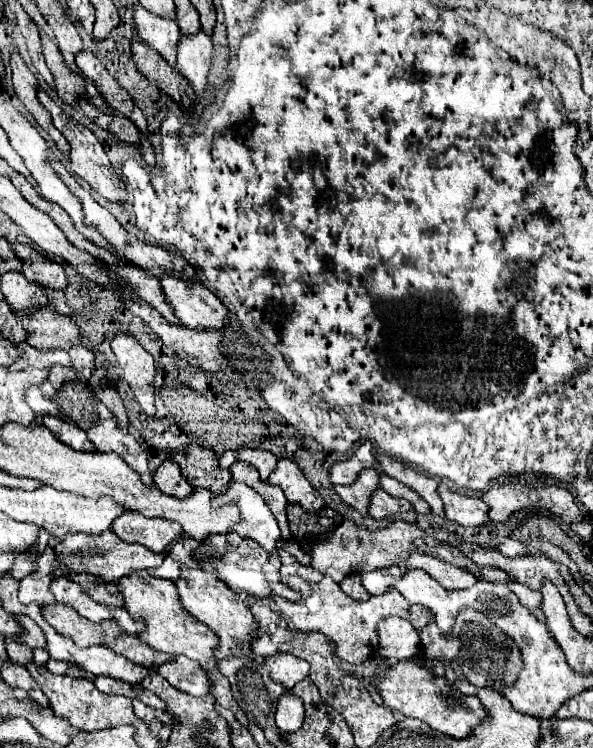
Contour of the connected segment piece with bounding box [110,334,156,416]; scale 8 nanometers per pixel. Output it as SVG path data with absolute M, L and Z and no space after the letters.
M116 334L110 346L136 402L148 416L154 416L154 358L130 334Z

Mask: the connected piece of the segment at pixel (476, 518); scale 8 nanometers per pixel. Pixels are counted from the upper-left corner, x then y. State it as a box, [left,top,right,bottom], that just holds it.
[438,486,488,526]

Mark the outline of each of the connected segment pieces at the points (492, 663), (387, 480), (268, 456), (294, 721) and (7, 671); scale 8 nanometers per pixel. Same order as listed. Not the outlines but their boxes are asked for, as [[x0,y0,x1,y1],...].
[[418,608,522,690],[380,474,430,514],[236,448,278,482],[274,694,305,732],[2,660,48,706]]

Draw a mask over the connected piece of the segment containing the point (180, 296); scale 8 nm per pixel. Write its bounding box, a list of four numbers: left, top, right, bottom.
[160,274,228,330]

